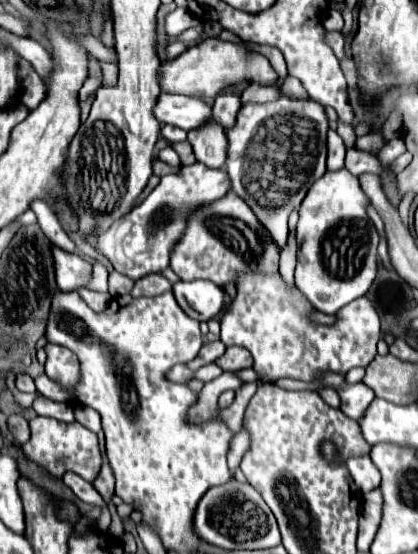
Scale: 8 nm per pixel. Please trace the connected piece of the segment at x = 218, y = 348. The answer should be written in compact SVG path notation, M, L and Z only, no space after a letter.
M213 341L213 343L205 343L203 347L201 347L201 351L199 351L199 355L193 359L193 361L189 361L187 365L191 367L191 369L199 369L199 367L203 367L203 365L207 365L207 363L213 363L213 361L217 361L223 353L225 353L225 345L221 343L221 341Z

